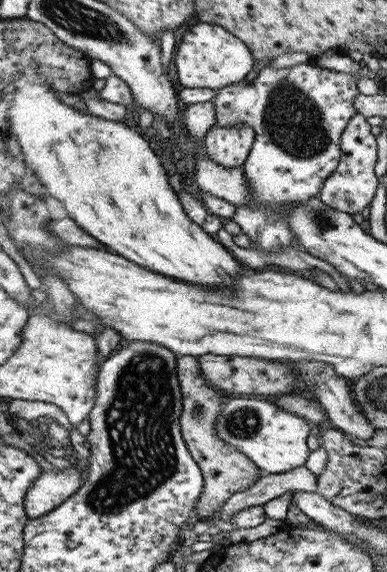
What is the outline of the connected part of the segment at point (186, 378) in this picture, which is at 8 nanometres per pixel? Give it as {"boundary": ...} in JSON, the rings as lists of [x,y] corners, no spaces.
{"boundary":[[[176,356],[177,381],[180,389],[182,408],[180,411],[180,434],[189,455],[203,475],[203,488],[193,507],[192,520],[209,520],[221,504],[232,494],[245,490],[259,477],[257,468],[245,455],[215,437],[214,422],[223,404],[220,392],[211,388],[199,371],[196,357]]]}

